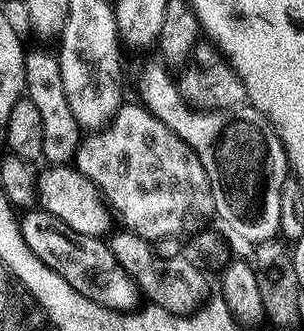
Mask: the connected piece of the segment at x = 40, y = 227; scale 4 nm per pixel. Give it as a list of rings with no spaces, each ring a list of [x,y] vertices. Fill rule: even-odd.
[[[37,207],[21,214],[20,228],[28,251],[32,251],[32,255],[36,255],[44,267],[60,275],[68,287],[80,291],[84,299],[119,311],[129,310],[139,304],[139,287],[120,267],[109,244],[101,236],[80,235],[80,231],[72,231],[68,223],[60,223],[56,215],[48,215]]]

